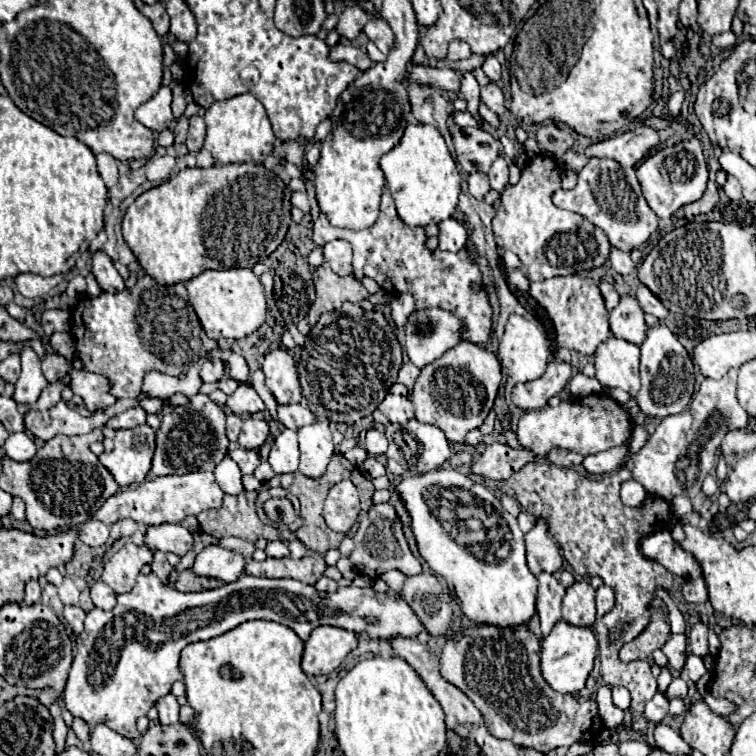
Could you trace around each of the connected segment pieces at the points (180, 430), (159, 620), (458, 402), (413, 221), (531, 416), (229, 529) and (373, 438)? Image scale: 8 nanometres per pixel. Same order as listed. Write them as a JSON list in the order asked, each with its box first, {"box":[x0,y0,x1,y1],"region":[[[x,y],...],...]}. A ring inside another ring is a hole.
[{"box":[150,394,228,478],"region":[[[206,394],[192,396],[190,404],[186,406],[170,408],[164,414],[162,426],[156,434],[156,452],[152,460],[150,478],[168,476],[168,474],[186,474],[196,470],[212,472],[228,450],[224,422],[226,422],[224,408],[214,404]]]},{"box":[64,572,424,738],"region":[[[150,572],[148,576],[140,574],[136,578],[136,586],[130,592],[120,594],[118,604],[112,610],[106,612],[106,610],[94,608],[88,612],[84,622],[84,632],[78,636],[78,650],[70,668],[70,676],[64,686],[66,708],[74,716],[84,718],[90,726],[96,726],[102,722],[126,738],[138,738],[140,732],[136,730],[136,720],[140,716],[146,716],[146,712],[156,704],[156,700],[170,692],[176,680],[182,680],[182,672],[178,670],[178,658],[186,644],[216,638],[240,626],[242,622],[258,619],[274,620],[288,626],[304,642],[308,640],[310,632],[322,624],[346,628],[356,634],[366,632],[374,640],[392,640],[398,636],[416,638],[424,630],[424,626],[420,624],[418,616],[412,612],[408,602],[400,594],[394,594],[392,590],[380,594],[372,588],[346,586],[346,588],[338,588],[334,594],[326,594],[326,592],[318,592],[314,586],[308,586],[292,578],[270,580],[270,578],[256,578],[256,576],[242,574],[240,580],[224,584],[222,588],[184,594],[172,586],[162,584],[154,572]]]},{"box":[410,340,500,442],"region":[[[460,340],[454,348],[444,352],[432,364],[426,364],[416,378],[414,390],[410,394],[416,420],[438,426],[450,442],[464,442],[466,434],[482,426],[484,418],[494,406],[494,398],[500,386],[500,362],[496,354],[468,342]]]},{"box":[380,124,460,226],"region":[[[408,124],[400,142],[382,156],[380,168],[386,176],[386,188],[396,202],[396,210],[408,226],[440,224],[452,216],[460,194],[460,174],[442,134],[432,124]]]},{"box":[516,394,634,458],"region":[[[566,394],[564,400],[556,408],[542,408],[524,412],[524,416],[516,424],[518,442],[536,452],[540,458],[548,456],[552,448],[564,448],[572,452],[580,452],[582,456],[590,456],[614,446],[624,444],[634,428],[634,420],[630,412],[612,400],[608,394],[590,394],[590,396],[572,396]]]},{"box":[198,492,278,542],"region":[[[242,492],[238,496],[226,494],[222,506],[200,512],[198,522],[200,528],[214,538],[236,536],[248,542],[256,542],[260,538],[274,540],[278,536],[272,526],[260,522],[254,508],[254,496],[250,492]]]},{"box":[364,430,388,456],"region":[[[368,430],[366,438],[364,438],[364,448],[372,456],[382,456],[386,452],[386,448],[388,448],[388,440],[386,440],[386,436],[382,432]]]}]

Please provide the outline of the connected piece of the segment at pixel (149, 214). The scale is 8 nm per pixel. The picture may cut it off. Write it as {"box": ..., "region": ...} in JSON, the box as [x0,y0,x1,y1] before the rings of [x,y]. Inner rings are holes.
{"box":[122,164,292,284],"region":[[[214,164],[212,168],[186,168],[186,170],[180,170],[174,178],[162,182],[160,186],[146,190],[144,194],[140,194],[130,204],[130,208],[126,210],[126,216],[122,220],[122,234],[124,234],[126,244],[134,252],[138,264],[144,268],[144,272],[148,276],[152,276],[158,284],[178,284],[178,282],[188,282],[194,276],[198,276],[198,274],[202,274],[204,270],[210,270],[210,268],[212,270],[252,268],[256,262],[266,260],[280,246],[280,242],[286,236],[286,230],[288,230],[290,222],[292,222],[290,220],[290,208],[292,208],[292,204],[290,204],[290,190],[288,190],[288,186],[274,172],[266,170],[260,164]]]}

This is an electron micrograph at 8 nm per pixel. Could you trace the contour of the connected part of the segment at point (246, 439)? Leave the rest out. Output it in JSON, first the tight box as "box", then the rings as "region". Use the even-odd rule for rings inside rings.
{"box":[238,418,270,450],"region":[[[246,418],[244,420],[244,426],[242,426],[242,432],[238,436],[238,444],[242,448],[248,448],[248,450],[256,450],[260,448],[266,438],[268,438],[268,432],[270,432],[270,426],[266,420],[254,420],[254,418]]]}

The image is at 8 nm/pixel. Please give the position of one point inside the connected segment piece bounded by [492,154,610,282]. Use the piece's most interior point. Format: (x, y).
(549, 241)

